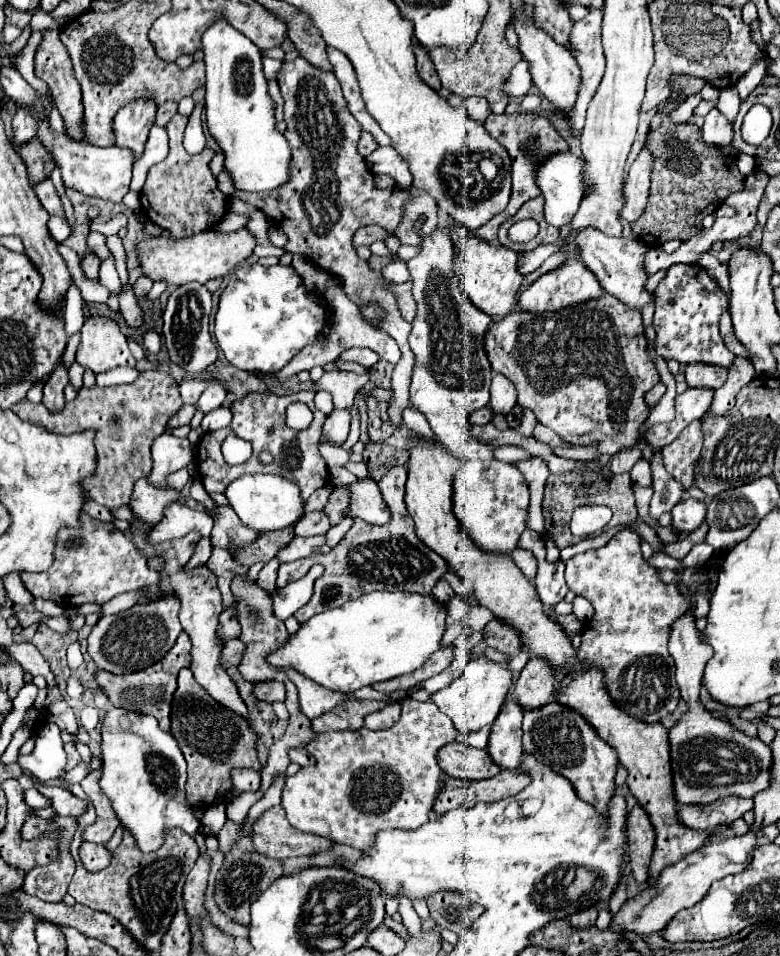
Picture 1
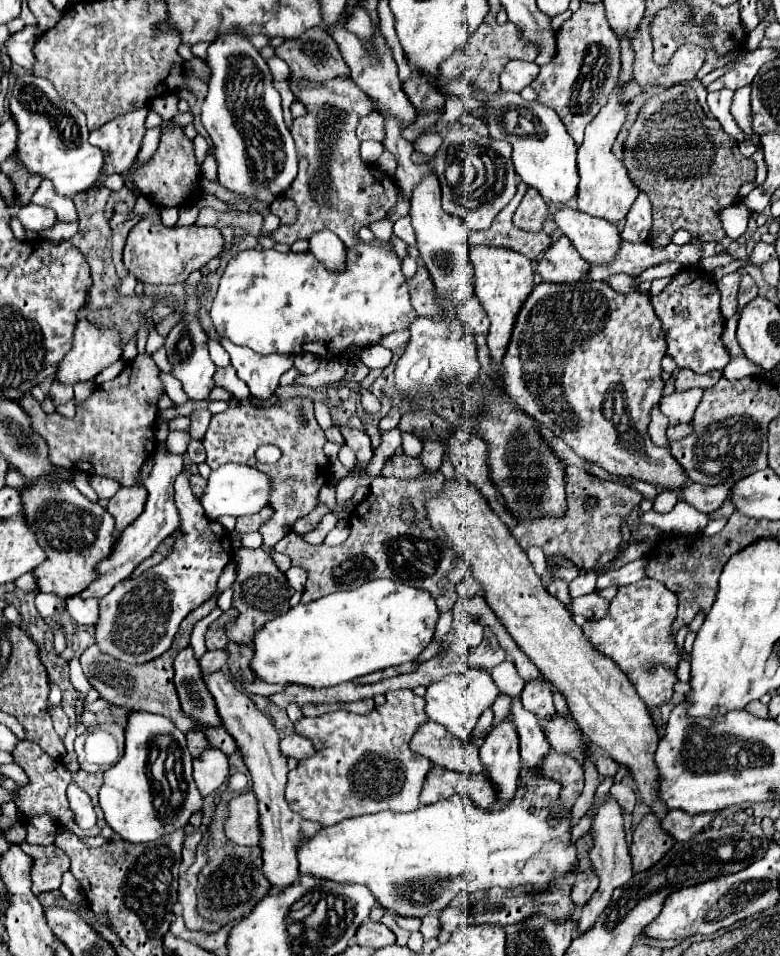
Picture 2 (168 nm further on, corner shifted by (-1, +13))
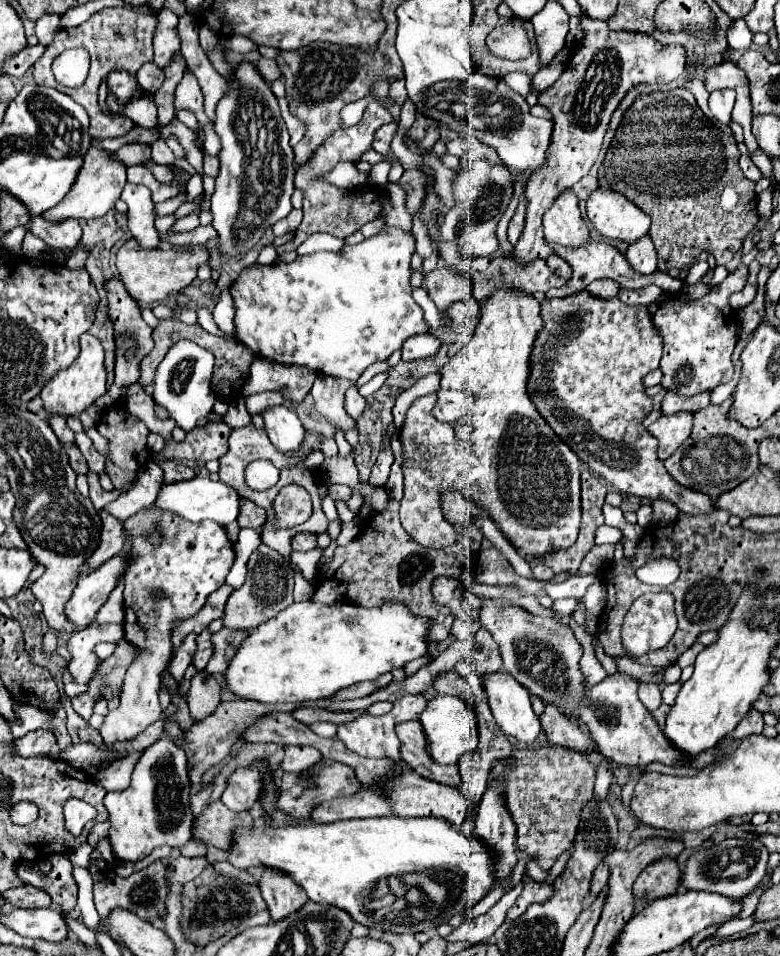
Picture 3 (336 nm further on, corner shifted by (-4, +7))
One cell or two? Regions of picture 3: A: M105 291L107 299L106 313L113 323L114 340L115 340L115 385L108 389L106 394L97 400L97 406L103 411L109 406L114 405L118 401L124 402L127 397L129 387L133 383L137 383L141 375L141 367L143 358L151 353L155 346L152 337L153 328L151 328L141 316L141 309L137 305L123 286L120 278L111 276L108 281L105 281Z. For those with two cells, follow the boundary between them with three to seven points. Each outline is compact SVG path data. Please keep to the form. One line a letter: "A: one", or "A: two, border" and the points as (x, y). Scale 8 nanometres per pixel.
A: one

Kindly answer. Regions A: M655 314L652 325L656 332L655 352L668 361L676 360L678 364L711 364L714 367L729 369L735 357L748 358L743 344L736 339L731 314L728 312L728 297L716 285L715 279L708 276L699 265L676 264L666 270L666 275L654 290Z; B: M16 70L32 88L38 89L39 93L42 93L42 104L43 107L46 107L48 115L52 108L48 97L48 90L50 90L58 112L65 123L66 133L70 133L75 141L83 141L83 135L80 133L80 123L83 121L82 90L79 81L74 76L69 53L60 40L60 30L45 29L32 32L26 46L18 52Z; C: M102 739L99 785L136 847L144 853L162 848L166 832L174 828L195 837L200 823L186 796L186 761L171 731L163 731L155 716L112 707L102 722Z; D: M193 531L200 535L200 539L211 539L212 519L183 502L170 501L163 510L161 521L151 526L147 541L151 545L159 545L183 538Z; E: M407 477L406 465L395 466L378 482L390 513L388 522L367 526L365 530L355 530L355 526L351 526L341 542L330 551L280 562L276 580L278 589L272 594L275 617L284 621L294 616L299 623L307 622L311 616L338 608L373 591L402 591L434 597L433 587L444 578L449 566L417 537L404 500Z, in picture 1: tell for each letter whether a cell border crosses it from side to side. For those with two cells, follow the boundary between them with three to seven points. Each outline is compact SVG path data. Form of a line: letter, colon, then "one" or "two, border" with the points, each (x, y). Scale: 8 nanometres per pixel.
A: two, border (726, 310), (718, 319), (718, 330), (723, 344), (735, 356)
B: two, border (42, 31), (41, 38), (34, 52), (33, 71), (49, 89)
C: one
D: one
E: two, border (278, 589), (315, 566), (322, 569), (314, 580), (311, 597), (294, 615)

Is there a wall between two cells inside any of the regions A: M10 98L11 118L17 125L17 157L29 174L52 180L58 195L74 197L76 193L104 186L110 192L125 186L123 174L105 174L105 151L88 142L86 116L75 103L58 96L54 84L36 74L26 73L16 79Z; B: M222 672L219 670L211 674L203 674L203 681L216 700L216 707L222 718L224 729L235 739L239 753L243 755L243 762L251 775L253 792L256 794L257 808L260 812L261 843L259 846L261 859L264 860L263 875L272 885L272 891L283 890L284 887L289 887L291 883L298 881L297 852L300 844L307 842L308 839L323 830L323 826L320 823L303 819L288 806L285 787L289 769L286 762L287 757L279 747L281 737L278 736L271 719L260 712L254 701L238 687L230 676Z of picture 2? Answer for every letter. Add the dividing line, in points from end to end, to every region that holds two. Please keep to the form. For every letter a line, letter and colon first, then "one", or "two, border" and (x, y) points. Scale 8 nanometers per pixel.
A: one
B: one

